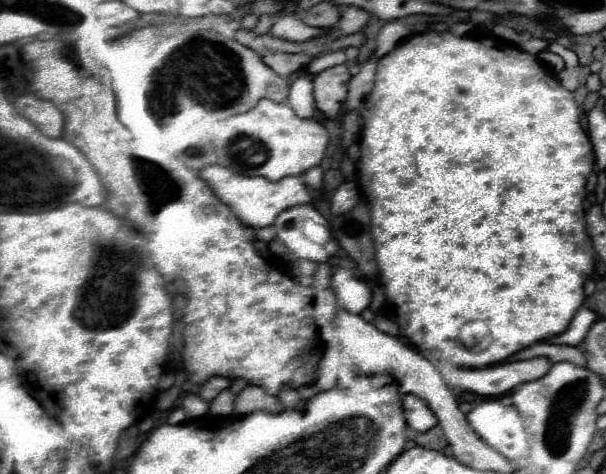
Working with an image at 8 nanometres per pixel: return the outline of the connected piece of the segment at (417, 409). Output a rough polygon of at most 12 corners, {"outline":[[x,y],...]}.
{"outline":[[414,395],[404,397],[404,417],[414,431],[430,431],[436,415]]}

